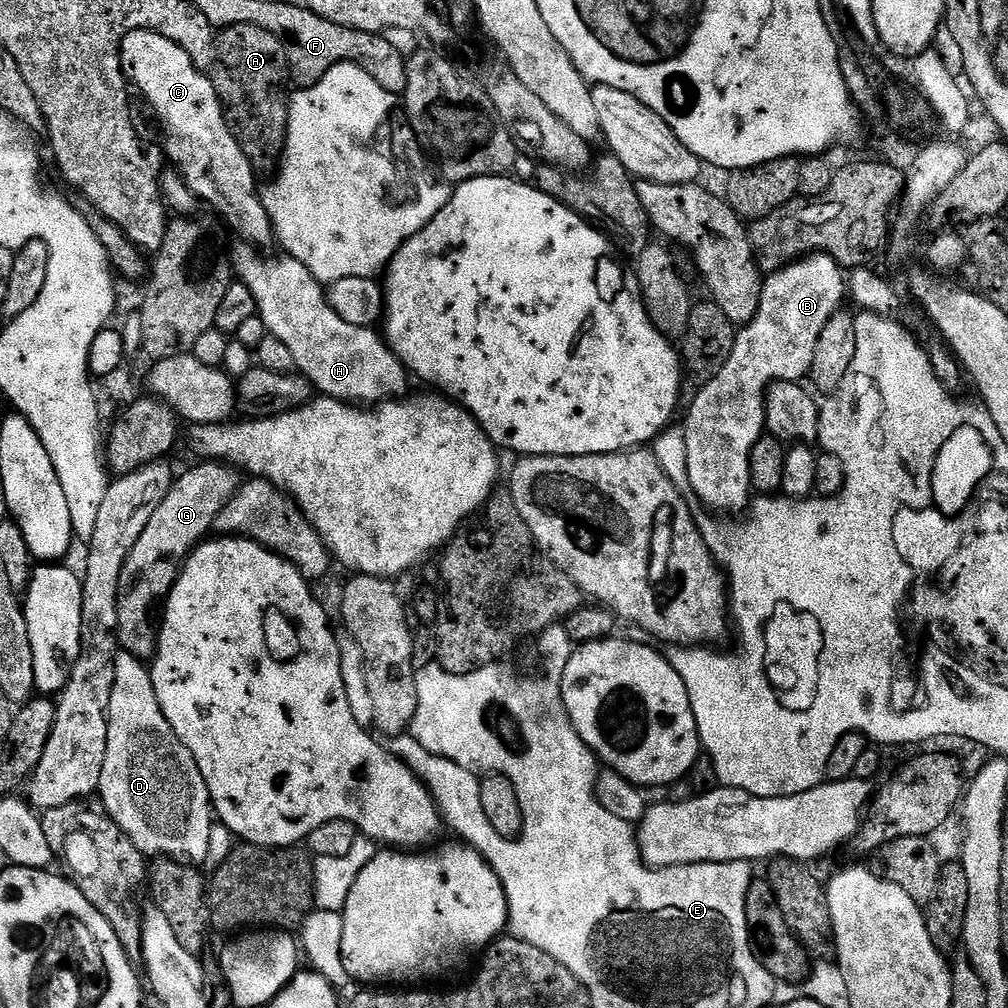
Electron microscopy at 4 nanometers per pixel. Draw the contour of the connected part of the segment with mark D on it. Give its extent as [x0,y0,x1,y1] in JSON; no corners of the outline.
[98,651,214,866]

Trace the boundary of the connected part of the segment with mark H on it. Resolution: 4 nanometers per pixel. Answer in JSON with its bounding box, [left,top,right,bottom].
[230,246,410,406]

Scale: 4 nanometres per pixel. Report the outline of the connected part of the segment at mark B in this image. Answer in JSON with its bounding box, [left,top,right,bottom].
[682,258,846,514]

